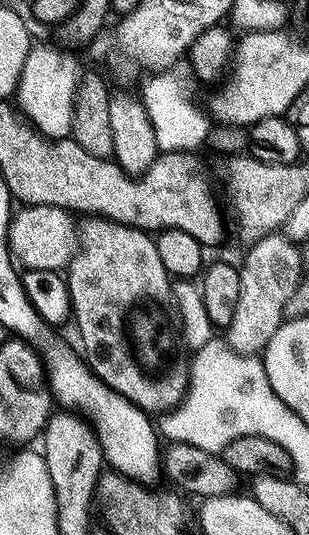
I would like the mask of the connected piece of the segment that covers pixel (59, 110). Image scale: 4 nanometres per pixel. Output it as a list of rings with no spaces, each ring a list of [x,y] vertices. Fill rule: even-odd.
[[[31,46],[16,92],[16,103],[22,114],[48,139],[65,139],[70,135],[74,98],[78,92],[78,80],[84,71],[73,50],[58,47]]]

